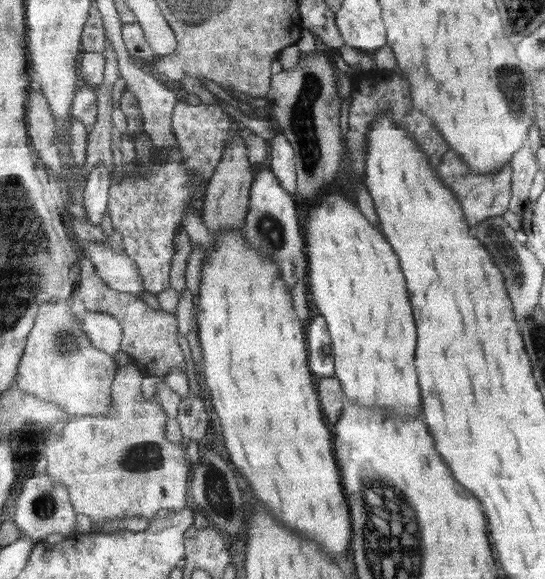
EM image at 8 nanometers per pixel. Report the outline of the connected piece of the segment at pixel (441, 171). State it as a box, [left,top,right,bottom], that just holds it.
[436,152,514,227]

